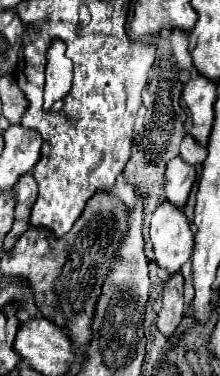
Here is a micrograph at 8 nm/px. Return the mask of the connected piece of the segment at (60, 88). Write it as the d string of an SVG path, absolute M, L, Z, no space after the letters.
M54 39L48 49L46 65L46 91L44 107L50 109L58 99L62 99L72 87L72 61L64 55L66 45L60 39Z

